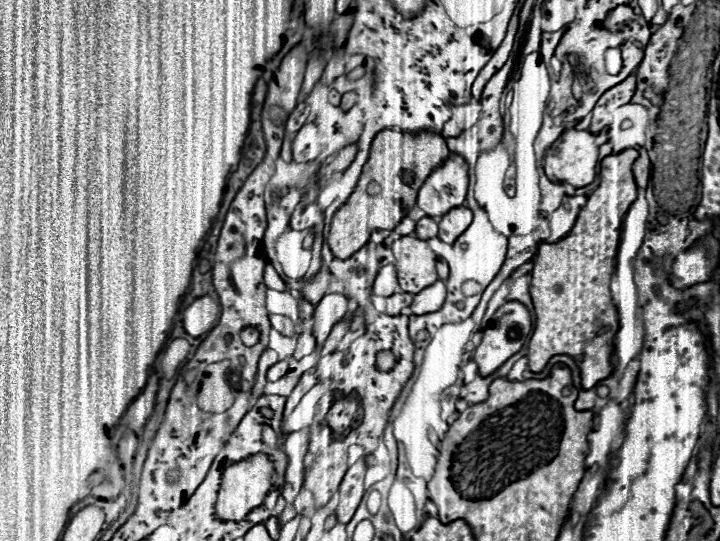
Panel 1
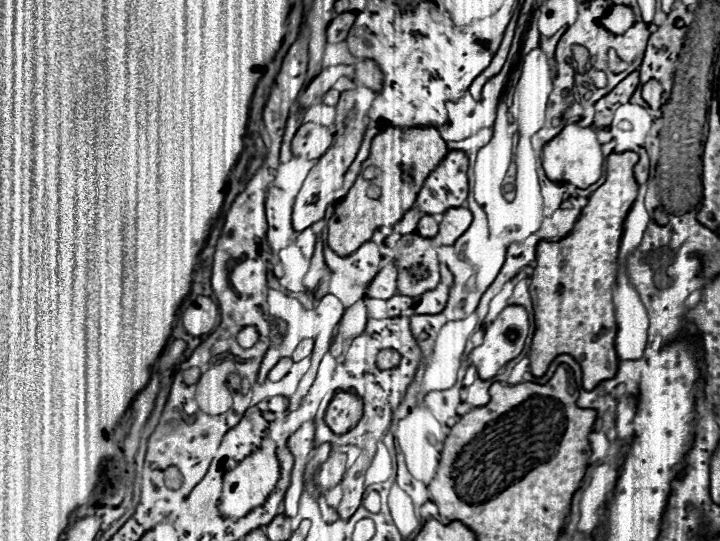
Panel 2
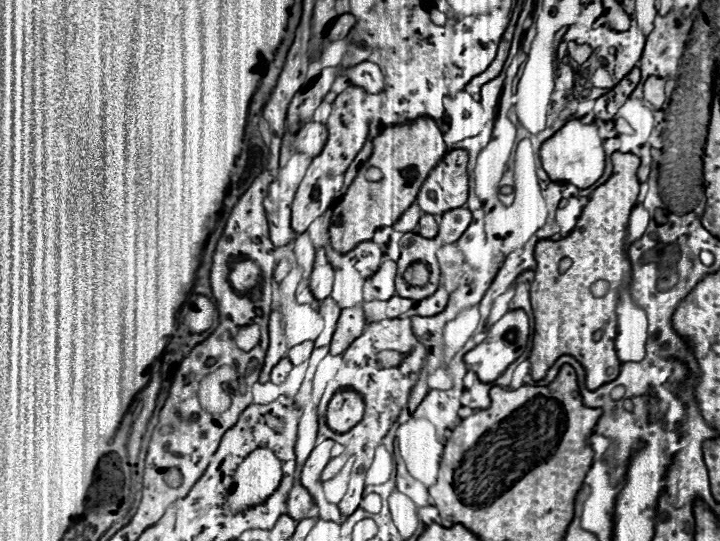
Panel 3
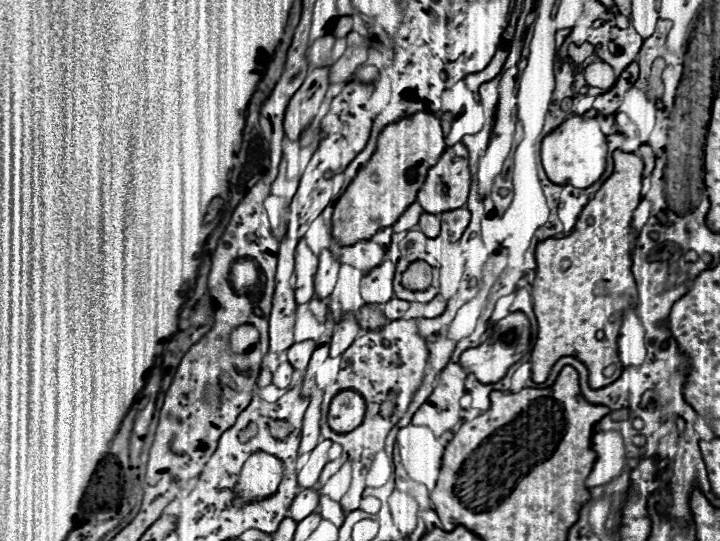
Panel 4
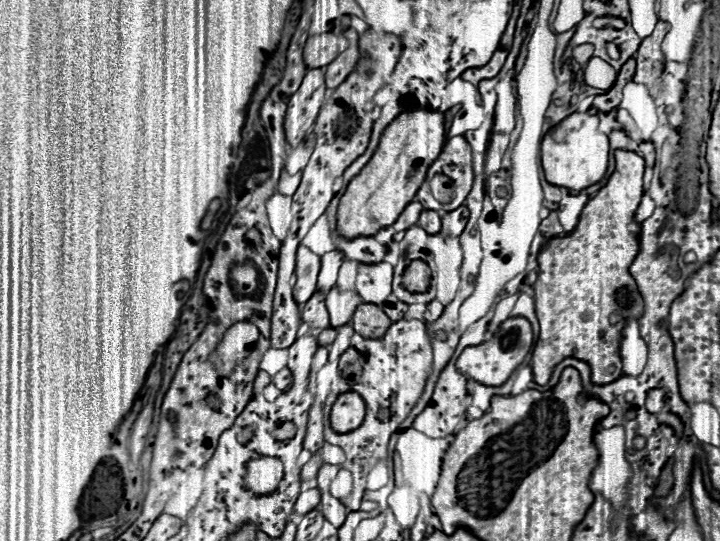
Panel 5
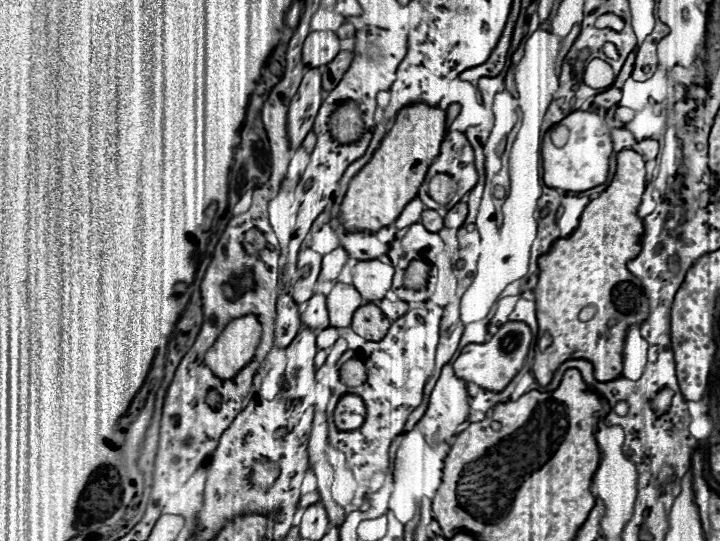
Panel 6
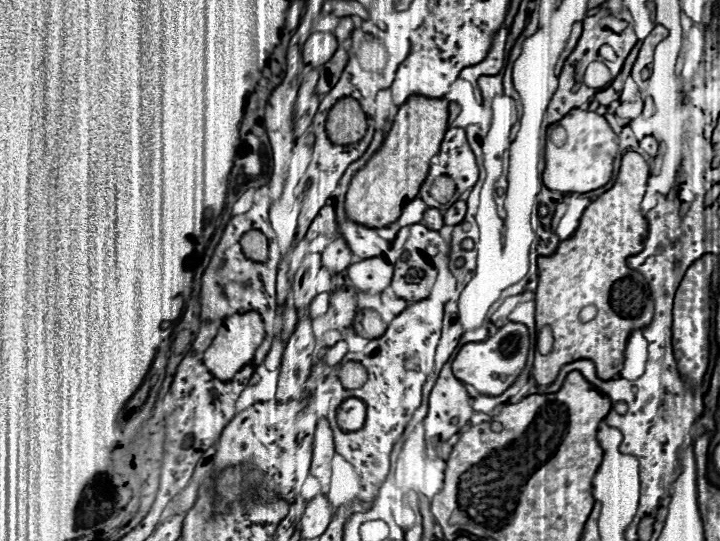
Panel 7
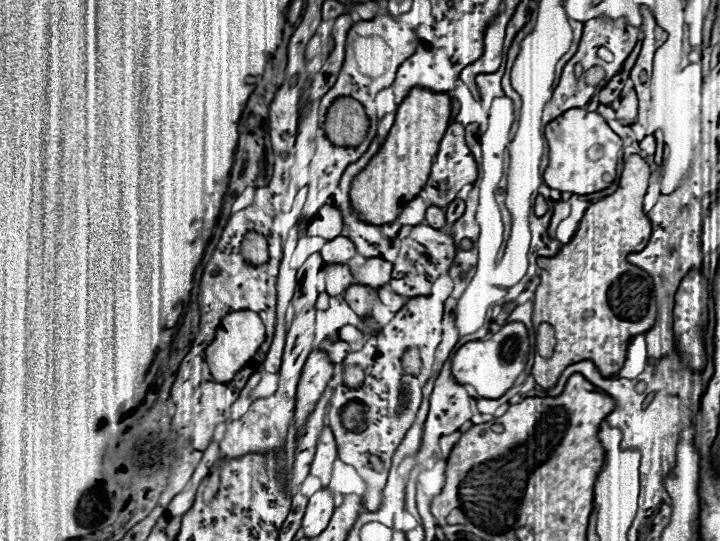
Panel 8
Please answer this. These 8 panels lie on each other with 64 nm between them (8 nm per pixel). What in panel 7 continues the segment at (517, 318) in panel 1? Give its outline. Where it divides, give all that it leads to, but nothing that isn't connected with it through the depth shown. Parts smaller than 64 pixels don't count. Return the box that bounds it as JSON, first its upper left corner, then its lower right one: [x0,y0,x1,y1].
[452,322,530,396]

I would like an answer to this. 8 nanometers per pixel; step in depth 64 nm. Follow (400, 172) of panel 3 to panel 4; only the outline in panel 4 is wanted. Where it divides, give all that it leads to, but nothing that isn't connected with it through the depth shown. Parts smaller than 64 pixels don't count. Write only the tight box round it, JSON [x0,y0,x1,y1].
[332,112,446,246]

